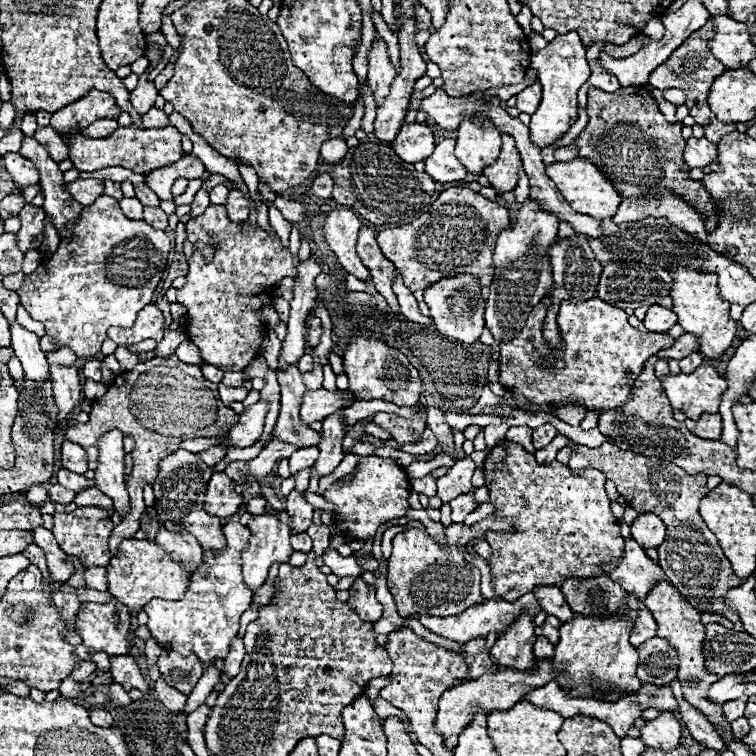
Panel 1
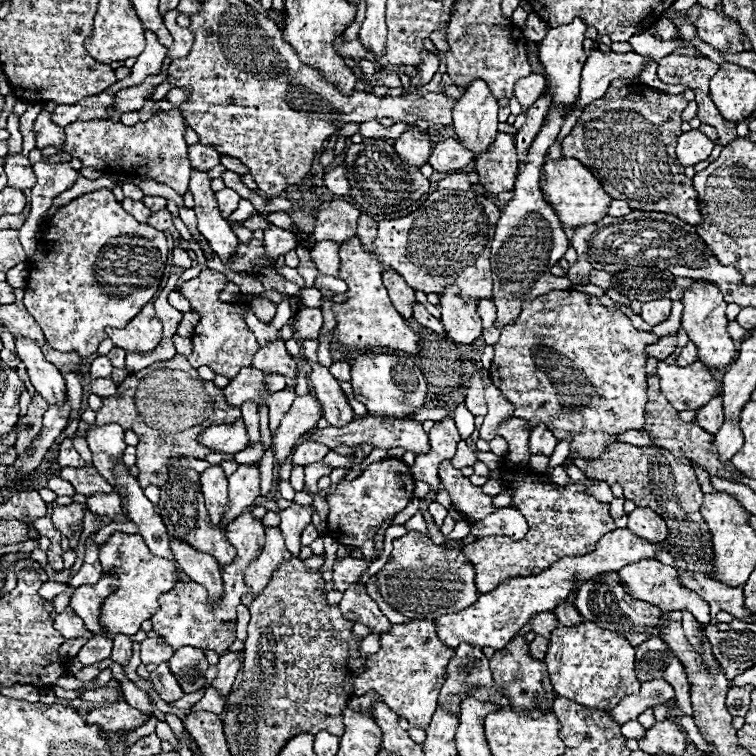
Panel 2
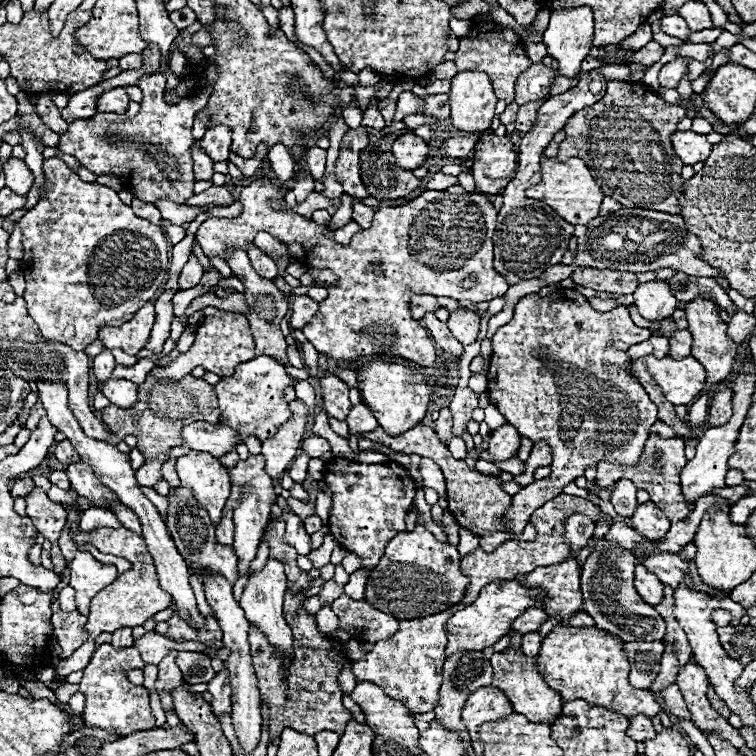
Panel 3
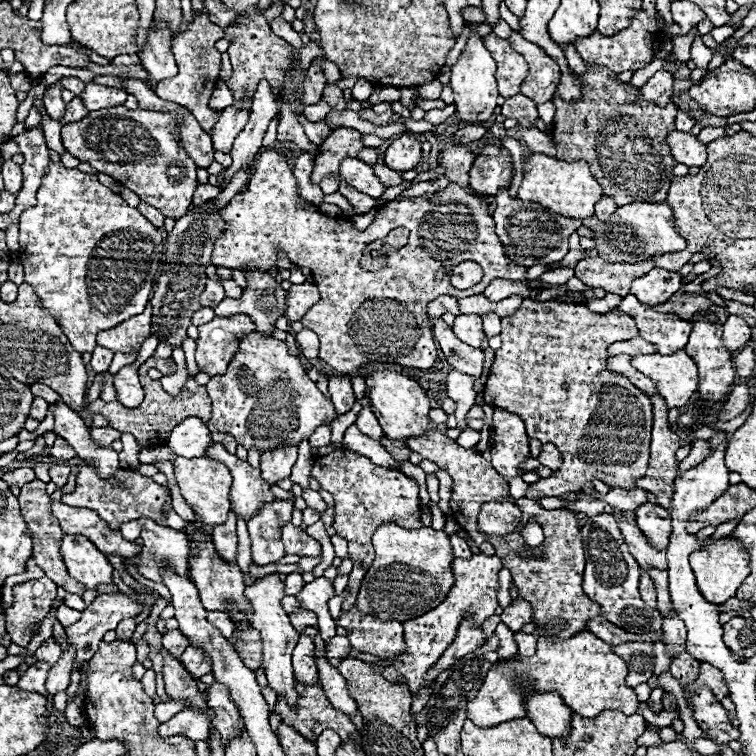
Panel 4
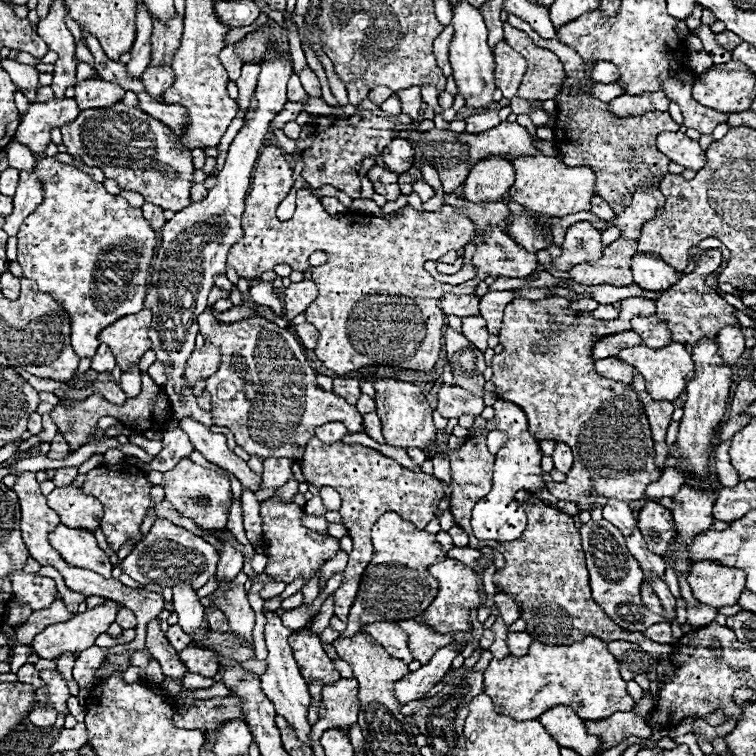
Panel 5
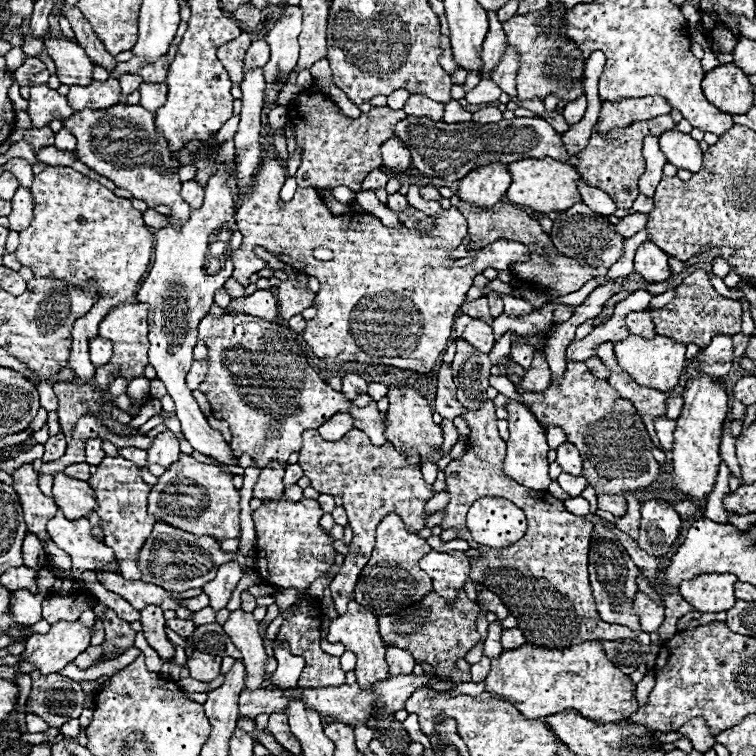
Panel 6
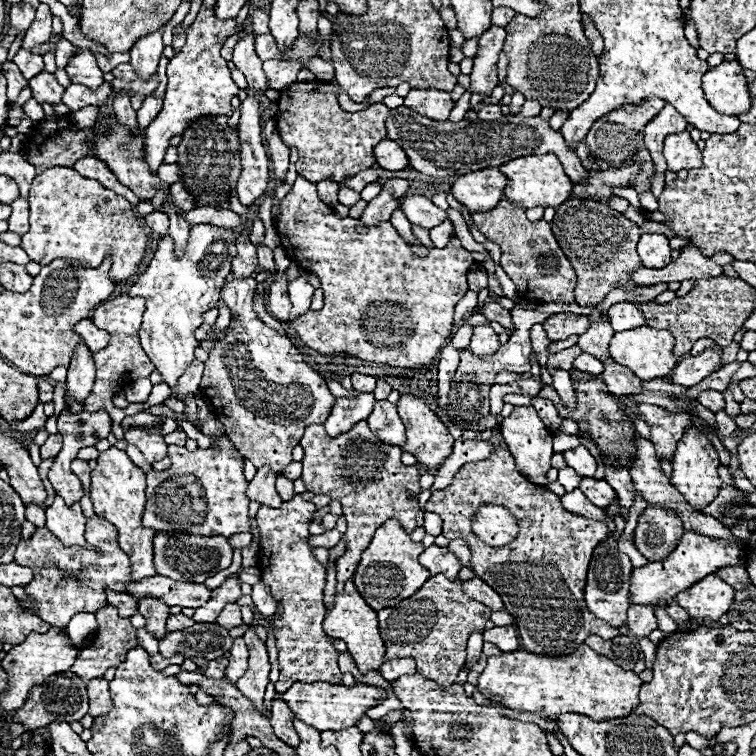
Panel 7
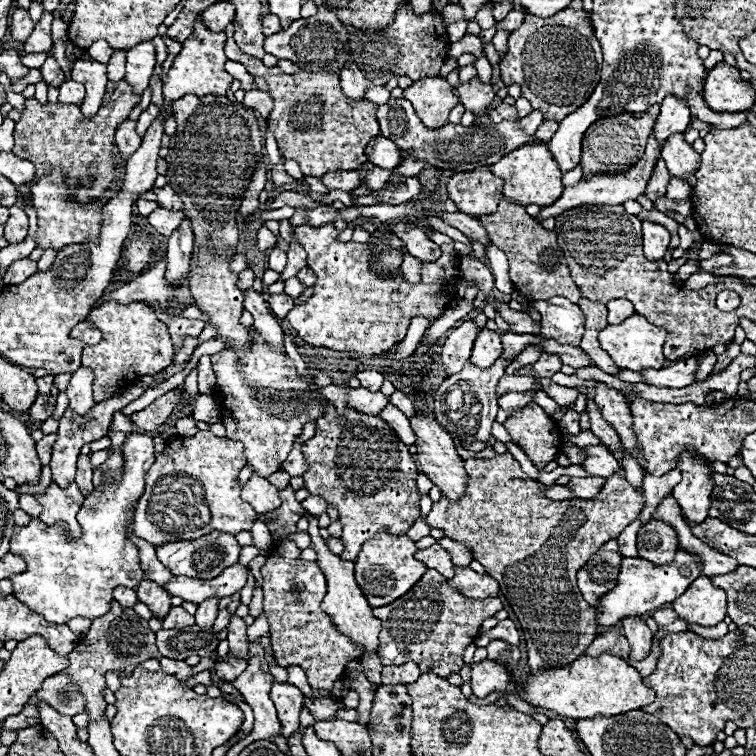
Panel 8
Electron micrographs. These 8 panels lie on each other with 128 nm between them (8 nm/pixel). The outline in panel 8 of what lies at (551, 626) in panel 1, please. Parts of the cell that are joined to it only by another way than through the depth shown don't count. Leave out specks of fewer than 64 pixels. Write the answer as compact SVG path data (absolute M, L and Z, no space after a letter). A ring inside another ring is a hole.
M454 566L454 578L448 584L472 600L498 596L498 582L488 574L478 574L468 566Z

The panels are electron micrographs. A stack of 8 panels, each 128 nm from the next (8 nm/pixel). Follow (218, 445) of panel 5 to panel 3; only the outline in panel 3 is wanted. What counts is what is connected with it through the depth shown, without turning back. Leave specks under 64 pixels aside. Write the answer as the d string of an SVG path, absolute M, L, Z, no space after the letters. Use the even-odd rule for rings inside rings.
M262 454L258 456L250 456L248 460L240 460L234 468L228 468L228 474L232 478L232 484L240 488L240 494L242 494L242 500L240 500L240 506L234 510L234 524L236 524L236 534L234 534L234 550L240 558L240 564L238 564L238 572L240 576L248 572L250 568L250 562L254 560L256 556L256 550L258 550L258 544L260 544L260 538L264 534L264 528L270 520L270 508L276 504L276 492L274 492L274 486L272 486L272 480L270 476L266 476L264 472L264 460L262 460Z

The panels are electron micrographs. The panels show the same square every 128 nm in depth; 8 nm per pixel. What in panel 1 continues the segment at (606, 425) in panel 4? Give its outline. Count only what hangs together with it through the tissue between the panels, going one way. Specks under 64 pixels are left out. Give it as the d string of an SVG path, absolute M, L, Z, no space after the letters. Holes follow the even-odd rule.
M542 298L542 302L532 308L522 332L500 344L500 384L512 396L524 396L528 400L526 406L518 406L526 412L552 412L552 406L564 400L578 400L586 412L596 412L598 416L616 410L618 406L624 406L626 400L630 400L630 390L642 374L642 364L658 350L670 348L674 342L674 338L668 334L638 332L628 324L628 314L624 310L606 304L604 300L566 300L560 304L556 318L560 328L564 368L544 368L542 360L554 358L554 352L558 352L550 348L542 334L550 306L552 298ZM484 518L482 522L476 522L472 526L464 524L452 524L446 528L446 536L450 542L450 548L440 548L434 538L428 534L410 528L406 532L400 532L392 540L392 556L388 558L388 574L386 582L388 588L396 600L398 614L402 618L408 618L410 614L432 614L432 616L456 616L464 612L466 608L482 602L480 596L480 576L476 566L464 560L464 556L456 550L458 544L466 544L472 538L484 536L484 532L496 530L496 532L514 532L514 520L512 518Z

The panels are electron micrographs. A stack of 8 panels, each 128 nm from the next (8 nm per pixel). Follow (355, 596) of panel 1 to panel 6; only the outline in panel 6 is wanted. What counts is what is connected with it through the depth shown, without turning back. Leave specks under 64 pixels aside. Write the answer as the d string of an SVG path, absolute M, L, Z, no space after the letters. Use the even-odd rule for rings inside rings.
M386 646L386 662L388 662L388 672L392 678L400 674L412 674L412 668L416 664L410 652L402 648L394 648L394 646Z

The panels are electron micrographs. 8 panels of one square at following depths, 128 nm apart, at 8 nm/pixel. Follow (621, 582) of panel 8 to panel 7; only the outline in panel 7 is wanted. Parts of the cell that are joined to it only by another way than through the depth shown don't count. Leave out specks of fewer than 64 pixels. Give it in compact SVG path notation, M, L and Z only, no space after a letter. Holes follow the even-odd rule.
M684 532L682 540L678 542L676 550L662 562L650 562L646 566L634 568L630 574L630 602L632 604L648 604L658 606L658 602L668 604L674 596L708 574L714 574L718 568L724 566L744 566L746 564L746 550L736 546L734 542L716 540L702 536L698 532Z

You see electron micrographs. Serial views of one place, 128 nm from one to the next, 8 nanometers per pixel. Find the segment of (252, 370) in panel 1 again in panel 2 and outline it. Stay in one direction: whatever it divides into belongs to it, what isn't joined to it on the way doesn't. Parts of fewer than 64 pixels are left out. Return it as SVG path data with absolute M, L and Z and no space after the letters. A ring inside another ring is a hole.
M274 340L260 346L260 350L254 354L252 366L272 374L284 374L286 384L296 386L296 360L286 352L284 340ZM364 416L360 420L352 420L348 426L344 428L330 428L330 438L312 438L318 440L322 444L326 444L328 448L334 448L336 444L346 444L346 446L360 446L360 444L370 444L372 448L402 448L406 452L414 452L414 454L426 454L430 452L430 440L428 434L422 428L422 422L416 420L390 420L390 418L382 418L382 416Z

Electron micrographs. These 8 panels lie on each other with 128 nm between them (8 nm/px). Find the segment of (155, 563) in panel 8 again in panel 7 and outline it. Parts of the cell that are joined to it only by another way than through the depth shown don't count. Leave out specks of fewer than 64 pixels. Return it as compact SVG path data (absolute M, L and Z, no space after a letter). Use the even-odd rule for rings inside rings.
M112 446L106 452L100 452L98 466L92 470L92 490L90 498L94 504L96 514L104 516L118 528L118 542L120 548L130 556L134 580L142 580L146 576L154 576L154 552L152 552L152 538L154 532L142 526L142 512L146 504L146 476L144 472L128 458L124 450Z

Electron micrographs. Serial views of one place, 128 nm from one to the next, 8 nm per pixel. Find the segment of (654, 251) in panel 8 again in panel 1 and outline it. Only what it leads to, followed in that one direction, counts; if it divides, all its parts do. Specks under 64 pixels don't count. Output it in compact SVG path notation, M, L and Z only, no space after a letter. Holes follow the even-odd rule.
M658 304L650 306L648 312L646 312L646 318L644 318L644 326L650 330L650 332L660 332L664 334L668 328L672 328L674 324L678 322L676 314L668 308L662 308Z

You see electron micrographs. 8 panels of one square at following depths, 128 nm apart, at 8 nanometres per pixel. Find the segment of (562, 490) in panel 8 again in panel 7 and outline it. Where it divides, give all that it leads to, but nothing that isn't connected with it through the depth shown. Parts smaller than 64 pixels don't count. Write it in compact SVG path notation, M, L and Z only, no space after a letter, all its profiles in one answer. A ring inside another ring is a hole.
M572 490L572 492L566 492L564 496L562 496L562 506L566 508L566 510L572 510L572 512L576 512L576 514L584 514L586 518L602 518L604 516L604 512L602 512L602 508L598 508L598 506L594 506L584 494L582 494L582 490Z

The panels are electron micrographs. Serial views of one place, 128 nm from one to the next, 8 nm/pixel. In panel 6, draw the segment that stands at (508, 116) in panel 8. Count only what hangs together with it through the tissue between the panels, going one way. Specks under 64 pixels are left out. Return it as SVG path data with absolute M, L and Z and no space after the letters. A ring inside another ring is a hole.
M488 106L488 108L482 108L478 112L472 114L472 120L474 122L482 122L482 124L488 124L488 122L498 122L502 120L502 112L494 106Z

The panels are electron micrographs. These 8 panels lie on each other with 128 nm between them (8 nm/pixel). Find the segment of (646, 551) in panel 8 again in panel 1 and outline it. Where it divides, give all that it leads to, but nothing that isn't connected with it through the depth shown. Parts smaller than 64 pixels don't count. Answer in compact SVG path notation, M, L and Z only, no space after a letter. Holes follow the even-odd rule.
M644 512L632 522L632 540L642 544L642 548L658 548L664 542L664 536L666 526L660 516L652 512Z

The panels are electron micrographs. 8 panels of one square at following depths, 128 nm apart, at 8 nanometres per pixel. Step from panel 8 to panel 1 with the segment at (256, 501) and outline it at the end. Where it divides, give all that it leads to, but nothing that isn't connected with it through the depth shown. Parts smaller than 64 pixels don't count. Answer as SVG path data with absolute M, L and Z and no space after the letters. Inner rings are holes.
M324 388L320 390L308 390L302 398L302 406L300 406L300 420L310 426L312 422L324 420L326 416L330 416L330 412L336 412L338 408L346 408L346 400L340 394L328 392Z

